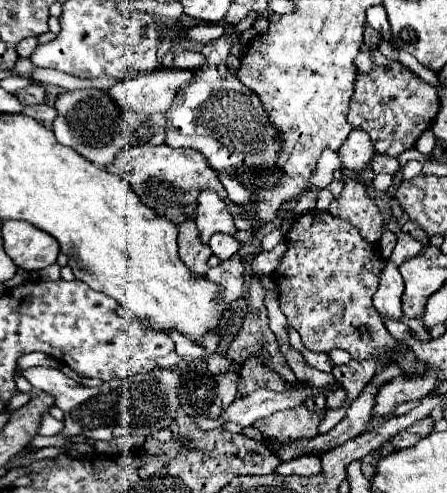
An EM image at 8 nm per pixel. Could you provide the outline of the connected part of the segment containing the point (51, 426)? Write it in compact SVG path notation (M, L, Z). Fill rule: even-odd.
M46 414L44 416L44 420L42 420L42 426L38 428L38 434L40 436L54 436L54 434L58 434L62 430L62 422L58 422L56 418L52 418L50 414Z

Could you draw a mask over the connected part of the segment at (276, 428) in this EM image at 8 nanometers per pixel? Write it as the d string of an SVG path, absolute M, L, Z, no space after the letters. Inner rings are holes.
M302 404L268 418L260 418L252 426L256 426L264 436L276 442L294 442L300 438L314 438L318 434L318 424L324 418L324 412L326 410L316 414Z

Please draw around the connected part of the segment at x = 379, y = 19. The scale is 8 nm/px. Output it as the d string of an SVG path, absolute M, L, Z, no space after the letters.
M374 6L374 8L368 8L368 14L366 14L366 20L368 24L378 30L384 38L390 38L390 28L388 28L388 16L384 12L384 6Z

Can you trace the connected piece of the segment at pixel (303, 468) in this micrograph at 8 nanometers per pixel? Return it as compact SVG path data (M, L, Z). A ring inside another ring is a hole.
M314 454L308 456L298 456L290 462L282 462L276 468L276 474L288 476L288 474L302 474L302 476L310 476L310 474L320 474L320 458Z

